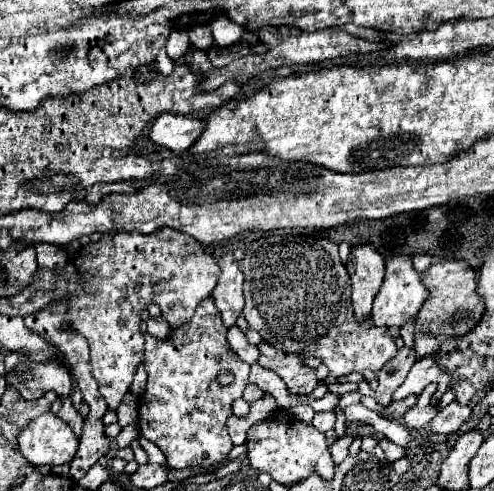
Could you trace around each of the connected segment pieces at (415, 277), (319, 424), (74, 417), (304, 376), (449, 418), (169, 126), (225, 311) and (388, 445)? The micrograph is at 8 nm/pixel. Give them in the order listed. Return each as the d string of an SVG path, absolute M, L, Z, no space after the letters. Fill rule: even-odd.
M397 255L397 257L387 259L383 285L381 285L381 289L373 301L373 311L371 311L373 323L379 327L393 327L393 325L401 327L405 321L409 321L417 315L417 311L421 309L427 295L429 295L429 291L423 285L421 275L415 271L413 259L409 255Z
M315 413L313 425L315 425L315 429L321 431L321 433L331 431L333 425L335 425L335 413Z
M67 397L67 399L63 399L63 407L61 407L61 411L57 413L67 425L71 425L73 427L73 431L77 433L77 437L81 435L81 429L83 429L83 417L79 415L79 411L71 405L71 399Z
M261 341L257 347L259 347L257 363L265 369L275 371L285 381L287 389L293 395L309 395L319 385L319 379L315 377L315 369L309 369L305 365L303 355L283 353L267 341Z
M453 401L451 405L443 407L443 413L437 413L435 419L431 421L433 431L437 433L455 433L467 419L471 417L471 407L467 405L459 405L457 401Z
M163 113L151 127L151 141L159 147L169 149L175 155L187 155L191 145L201 137L205 129L203 119Z
M231 253L223 255L219 261L221 267L221 277L211 293L211 297L215 299L215 307L221 313L221 319L227 327L235 325L237 317L243 311L243 271L239 269L237 261L233 259Z
M381 439L379 445L381 445L381 449L385 451L385 459L387 459L389 463L393 463L393 461L397 461L397 459L401 459L401 457L405 455L405 449L399 447L399 445L395 445L395 443L389 441L389 439Z

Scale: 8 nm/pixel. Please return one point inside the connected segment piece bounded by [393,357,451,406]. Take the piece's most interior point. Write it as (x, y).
(425, 371)

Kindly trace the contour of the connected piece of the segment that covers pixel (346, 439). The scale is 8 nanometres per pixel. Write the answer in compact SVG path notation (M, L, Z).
M343 435L343 437L339 437L339 439L331 445L330 453L335 465L339 465L344 461L345 457L347 457L347 449L349 449L351 441L353 441L351 435Z

